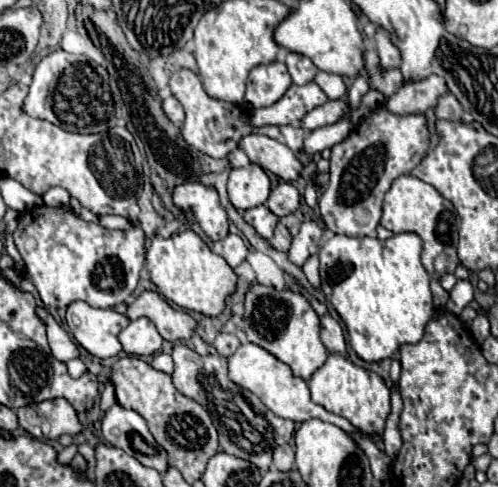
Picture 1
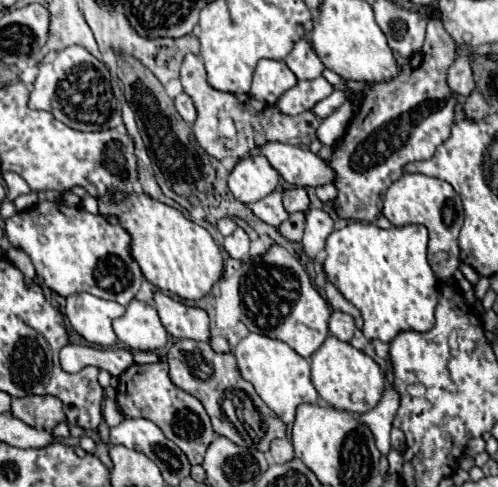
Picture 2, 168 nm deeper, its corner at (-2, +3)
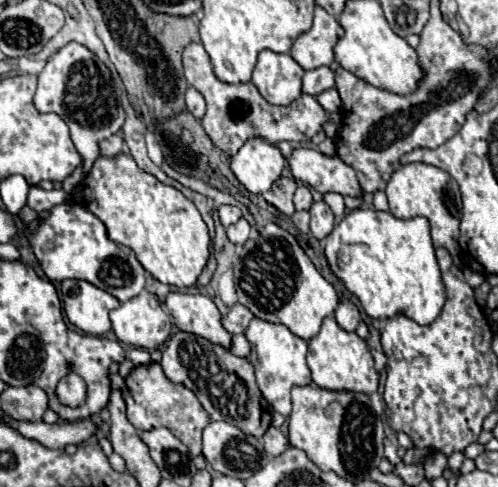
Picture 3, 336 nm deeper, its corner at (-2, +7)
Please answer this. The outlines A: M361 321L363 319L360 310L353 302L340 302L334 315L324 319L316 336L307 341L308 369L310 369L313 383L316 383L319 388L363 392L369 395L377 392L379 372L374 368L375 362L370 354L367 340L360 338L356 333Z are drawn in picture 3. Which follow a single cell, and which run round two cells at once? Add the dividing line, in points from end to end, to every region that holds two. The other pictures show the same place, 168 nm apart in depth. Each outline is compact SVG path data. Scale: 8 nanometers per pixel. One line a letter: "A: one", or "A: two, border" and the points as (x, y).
A: two, border (334, 315), (333, 318), (343, 329), (355, 331)

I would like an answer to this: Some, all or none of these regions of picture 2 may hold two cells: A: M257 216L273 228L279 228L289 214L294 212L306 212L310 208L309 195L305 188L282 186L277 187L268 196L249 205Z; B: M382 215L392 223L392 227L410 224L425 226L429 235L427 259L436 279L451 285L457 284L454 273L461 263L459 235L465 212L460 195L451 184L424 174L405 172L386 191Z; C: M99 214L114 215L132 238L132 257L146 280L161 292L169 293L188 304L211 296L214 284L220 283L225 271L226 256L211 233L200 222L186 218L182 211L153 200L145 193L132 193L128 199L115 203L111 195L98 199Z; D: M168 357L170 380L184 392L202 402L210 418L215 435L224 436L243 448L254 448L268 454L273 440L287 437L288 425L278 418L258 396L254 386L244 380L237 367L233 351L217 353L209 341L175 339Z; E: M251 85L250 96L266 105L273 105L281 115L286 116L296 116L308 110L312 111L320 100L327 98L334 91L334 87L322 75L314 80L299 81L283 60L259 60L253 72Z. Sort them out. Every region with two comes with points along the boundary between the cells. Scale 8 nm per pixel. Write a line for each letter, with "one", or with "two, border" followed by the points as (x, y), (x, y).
A: two, border (283, 188), (282, 204), (283, 209), (288, 214)
B: one
C: one
D: one
E: two, border (299, 81), (286, 89), (272, 104)

